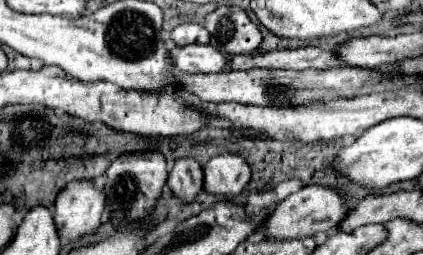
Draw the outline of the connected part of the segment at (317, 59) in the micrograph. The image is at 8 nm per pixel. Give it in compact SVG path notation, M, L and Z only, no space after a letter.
M314 46L296 48L296 50L270 50L264 54L238 54L230 56L232 70L252 70L252 68L292 68L292 70L326 70L332 66L340 66L340 60L334 52L324 52Z

